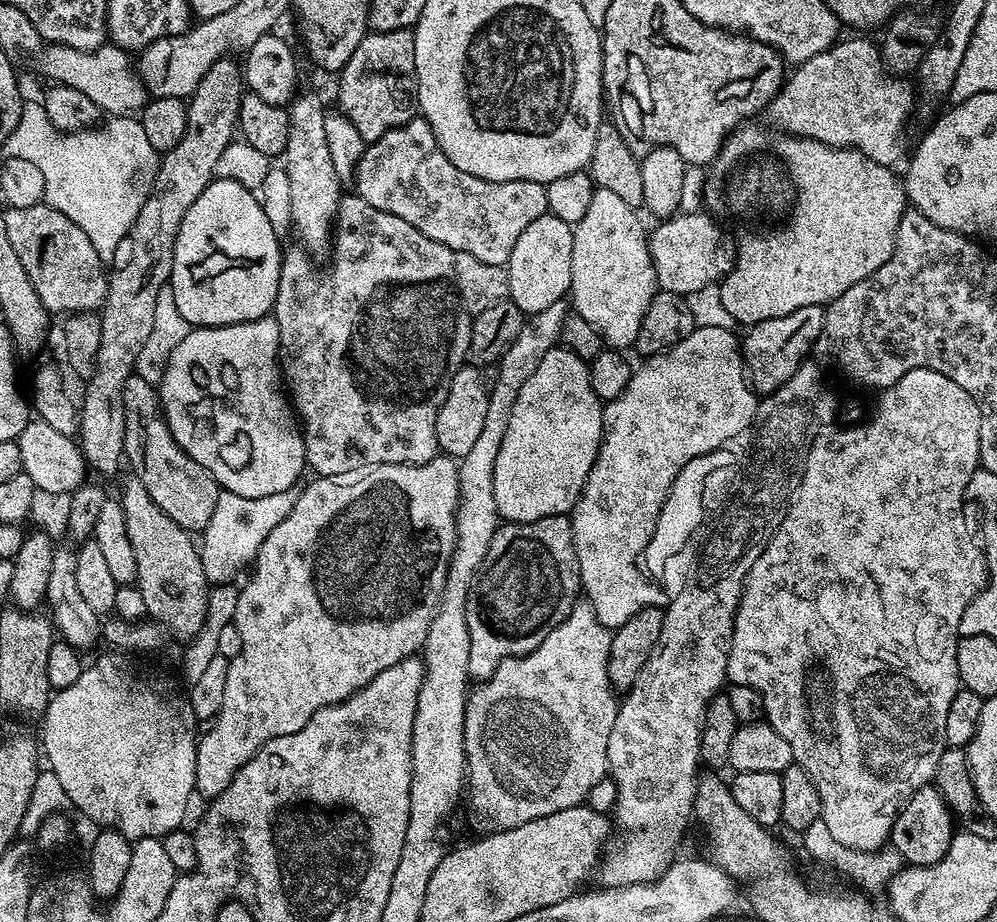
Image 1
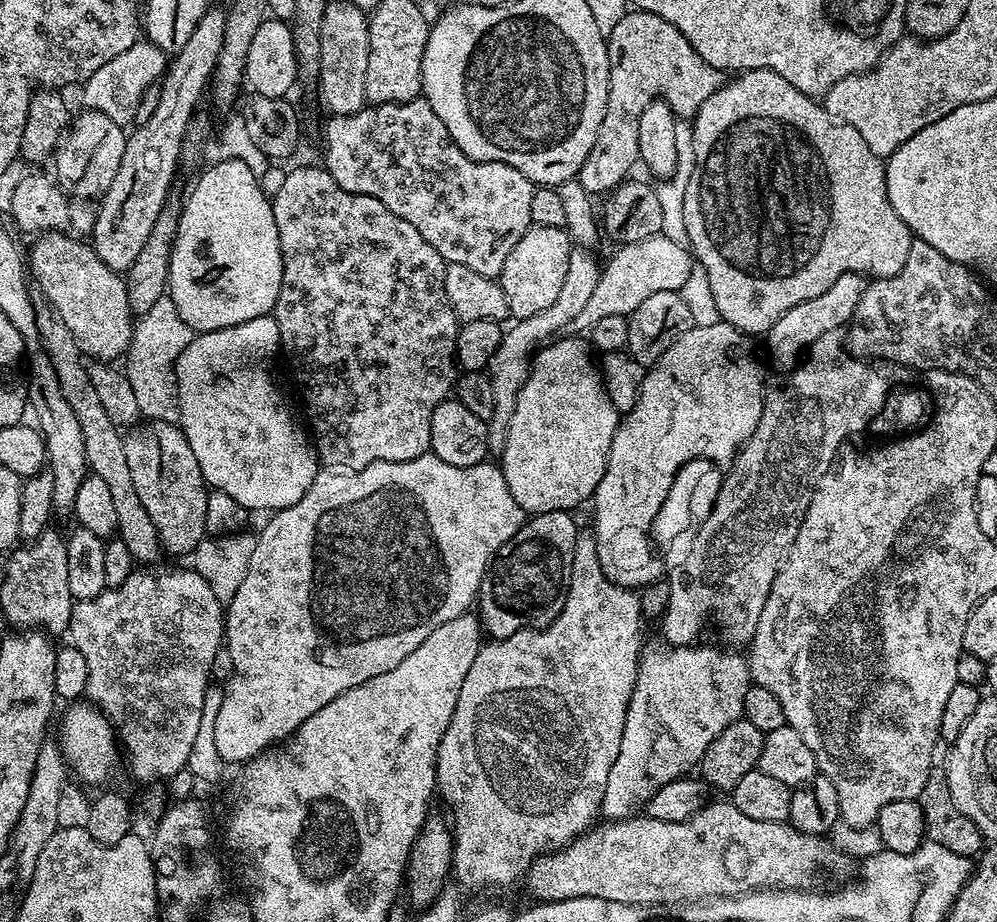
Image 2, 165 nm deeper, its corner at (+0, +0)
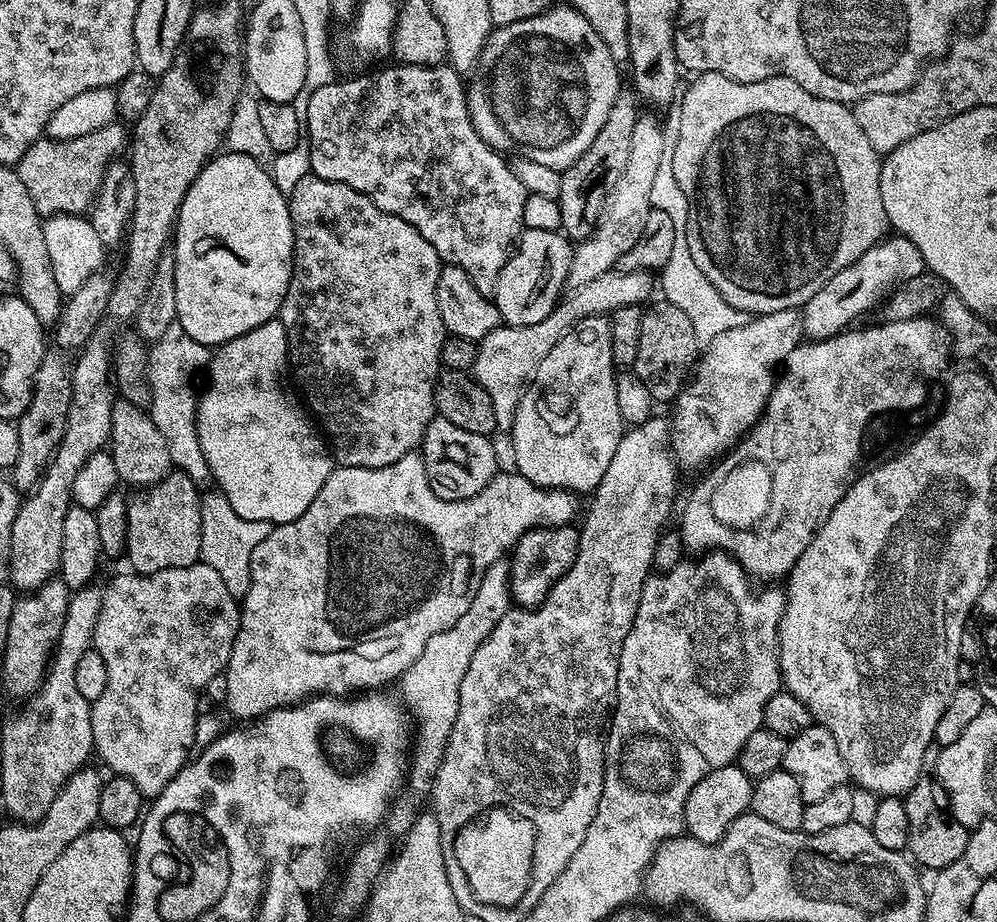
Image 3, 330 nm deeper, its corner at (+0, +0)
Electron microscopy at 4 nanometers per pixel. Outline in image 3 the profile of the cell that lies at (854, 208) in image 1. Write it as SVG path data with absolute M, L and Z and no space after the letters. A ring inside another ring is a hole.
M701 72L688 89L683 89L679 97L680 125L676 128L676 145L670 148L670 168L672 176L680 187L682 195L688 199L688 216L683 235L688 243L690 258L714 282L714 286L730 306L749 314L763 314L777 312L787 308L799 309L807 304L838 270L850 266L866 250L870 250L885 239L889 231L886 206L882 206L882 190L880 189L881 153L870 146L866 134L862 134L862 126L858 126L855 111L847 104L839 104L826 98L818 98L810 94L810 90L802 90L798 82L785 76L771 76L762 82L738 82L726 78L717 72Z

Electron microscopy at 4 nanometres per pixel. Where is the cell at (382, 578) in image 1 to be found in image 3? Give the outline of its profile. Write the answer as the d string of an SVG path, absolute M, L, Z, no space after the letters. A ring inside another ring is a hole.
M419 451L406 454L398 458L398 462L381 468L333 467L326 482L322 482L322 490L318 490L318 498L314 498L314 502L306 506L301 516L273 526L270 534L266 534L266 538L262 538L262 542L254 546L254 554L250 554L250 586L240 604L240 629L234 638L234 650L224 672L227 679L227 710L244 720L240 722L255 722L275 708L291 708L313 696L327 694L347 697L349 694L383 689L383 684L390 683L392 679L393 683L424 653L426 642L430 642L434 634L450 630L454 622L458 622L458 618L462 618L462 614L470 610L470 602L491 564L515 548L516 543L533 528L563 528L571 525L576 516L576 500L578 496L575 492L568 492L564 488L540 488L515 470L497 471L496 477L481 492L474 494L474 498L438 498L428 480L424 457Z

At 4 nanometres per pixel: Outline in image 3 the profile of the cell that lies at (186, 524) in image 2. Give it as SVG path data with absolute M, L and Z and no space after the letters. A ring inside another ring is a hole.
M177 470L169 472L164 480L151 487L141 487L137 496L128 503L128 529L126 530L126 559L132 563L133 573L149 576L158 570L185 568L200 560L202 546L202 510L200 509L201 489L186 474Z

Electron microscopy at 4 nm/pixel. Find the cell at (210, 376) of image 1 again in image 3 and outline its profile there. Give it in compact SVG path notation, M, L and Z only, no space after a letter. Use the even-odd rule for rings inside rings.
M279 319L267 320L262 326L250 330L230 342L219 345L211 353L210 363L206 369L208 385L205 386L204 392L202 388L202 391L199 393L196 406L198 442L202 446L202 454L206 454L206 462L210 462L210 470L212 471L212 480L215 487L228 499L230 506L234 506L234 514L238 514L242 518L250 518L251 520L267 520L273 526L285 524L301 516L306 510L306 506L310 506L310 502L314 502L314 498L318 498L318 490L322 490L322 482L326 482L326 478L334 467L334 460L330 455L329 445L326 443L325 437L318 431L317 425L314 423L307 407L301 403L295 391L292 391L293 393L288 392L287 386L284 385L284 372L286 376L289 368L286 330L280 325Z

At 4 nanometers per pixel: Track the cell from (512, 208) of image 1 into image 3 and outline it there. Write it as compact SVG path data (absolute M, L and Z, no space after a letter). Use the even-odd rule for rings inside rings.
M399 62L393 63L393 65L393 68L384 68L381 72L370 73L369 76L356 76L353 80L340 78L335 83L314 91L309 102L307 121L311 175L350 186L362 195L368 196L370 202L374 202L374 206L410 222L410 226L414 226L414 230L418 230L418 234L422 234L422 238L426 238L426 242L430 242L430 246L434 246L434 250L438 250L444 264L453 264L466 270L466 274L470 274L470 282L474 282L474 286L478 286L478 290L483 296L491 297L496 290L498 274L502 274L502 266L506 266L506 262L512 257L516 244L520 241L520 234L525 229L522 210L526 206L528 197L526 186L522 186L522 182L518 182L518 178L512 172L511 163L478 134L468 113L468 94L465 81L464 84L460 81L463 80L461 73L447 62L430 66Z

